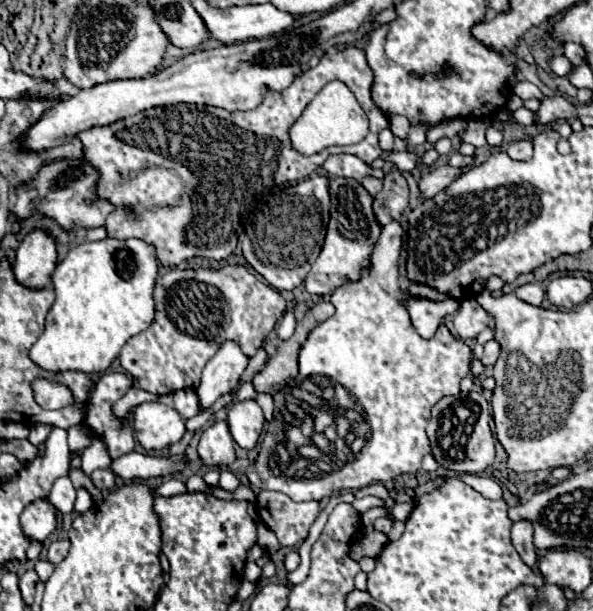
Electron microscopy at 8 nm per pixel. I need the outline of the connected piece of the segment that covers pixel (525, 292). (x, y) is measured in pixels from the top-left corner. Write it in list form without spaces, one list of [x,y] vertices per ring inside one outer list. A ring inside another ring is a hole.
[[[527,283],[527,285],[521,285],[515,289],[515,295],[525,301],[525,303],[531,303],[531,305],[541,305],[543,297],[545,297],[545,291],[539,283]]]

